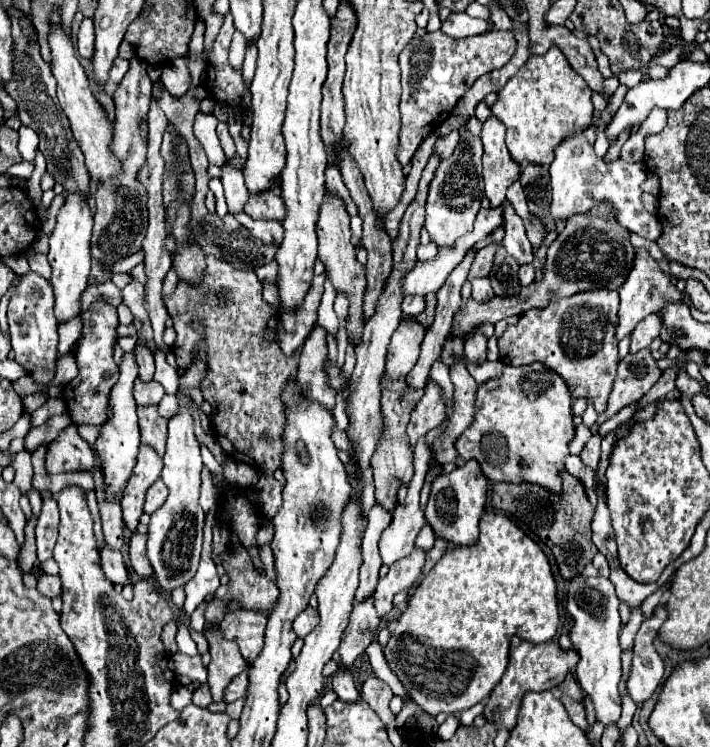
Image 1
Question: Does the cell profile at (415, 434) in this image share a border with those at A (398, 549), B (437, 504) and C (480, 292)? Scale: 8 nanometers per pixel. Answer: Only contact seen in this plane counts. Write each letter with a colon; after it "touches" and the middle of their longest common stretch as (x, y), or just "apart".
A: touches (418, 441)
B: apart
C: apart

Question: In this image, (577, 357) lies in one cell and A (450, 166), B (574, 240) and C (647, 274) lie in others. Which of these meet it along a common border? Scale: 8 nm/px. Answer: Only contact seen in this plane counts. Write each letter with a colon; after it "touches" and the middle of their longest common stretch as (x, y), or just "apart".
A: apart
B: touches (568, 296)
C: touches (619, 315)

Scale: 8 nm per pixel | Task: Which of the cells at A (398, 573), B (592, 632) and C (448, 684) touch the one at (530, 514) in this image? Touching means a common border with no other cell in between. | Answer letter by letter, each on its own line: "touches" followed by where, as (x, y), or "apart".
A: apart
B: touches (575, 577)
C: touches (501, 512)

